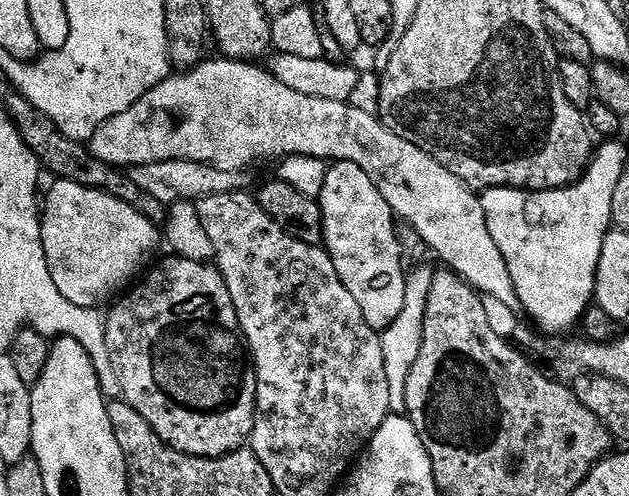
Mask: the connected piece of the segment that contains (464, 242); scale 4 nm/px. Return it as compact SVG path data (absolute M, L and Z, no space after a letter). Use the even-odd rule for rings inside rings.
M217 56L214 62L203 60L194 70L177 72L162 82L147 96L143 96L127 112L111 116L103 123L87 145L101 162L118 168L132 168L153 164L163 160L191 160L212 162L221 170L248 171L252 162L260 158L273 158L302 154L332 160L333 162L354 162L371 176L375 188L383 192L383 200L393 209L394 215L415 228L419 236L429 245L434 255L442 258L444 265L453 270L464 282L482 295L507 304L507 308L521 310L521 301L515 292L507 260L499 252L491 232L487 232L487 216L483 216L480 197L455 172L451 172L430 151L395 136L391 128L381 123L376 113L360 110L352 101L319 100L319 96L303 96L295 88L287 88L268 69L259 67L249 60L234 60Z

